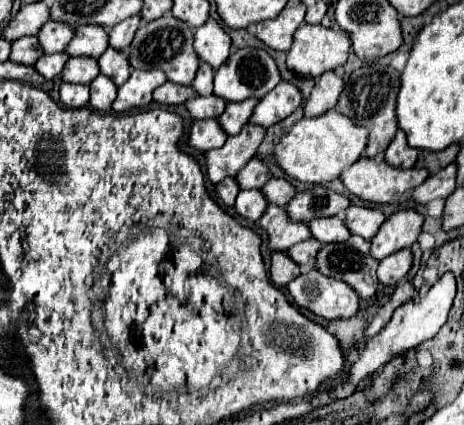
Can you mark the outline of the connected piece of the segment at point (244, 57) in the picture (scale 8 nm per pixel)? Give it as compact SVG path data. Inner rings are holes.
M241 48L241 50L235 50L225 60L225 64L221 64L221 68L215 72L213 94L223 98L223 100L227 100L227 102L241 102L241 100L247 100L247 98L261 100L279 82L281 82L279 70L277 70L275 62L271 60L271 56L267 54L267 50L261 50L261 48Z

